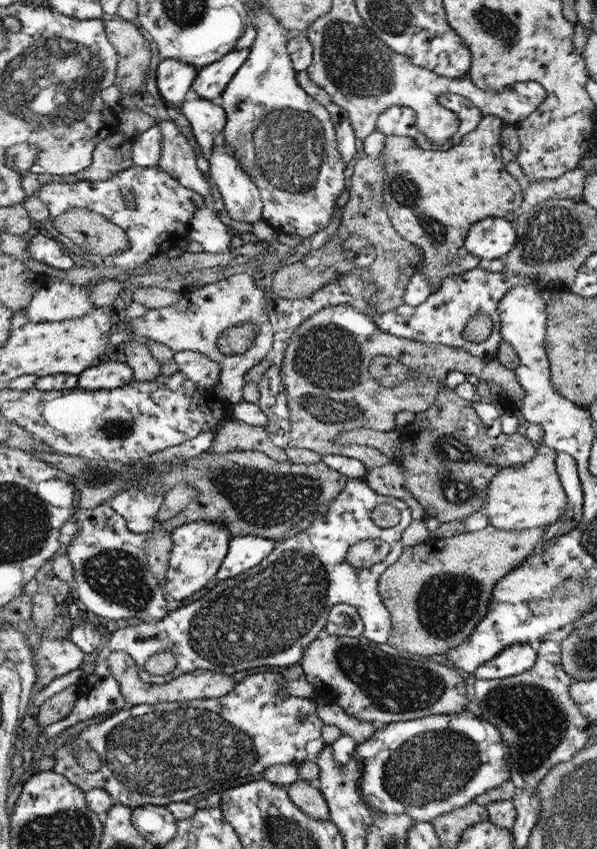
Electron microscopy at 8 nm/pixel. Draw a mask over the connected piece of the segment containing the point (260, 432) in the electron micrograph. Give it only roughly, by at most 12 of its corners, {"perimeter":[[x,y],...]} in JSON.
{"perimeter":[[238,419],[223,423],[213,452],[252,449],[274,460],[284,454],[265,427]]}

